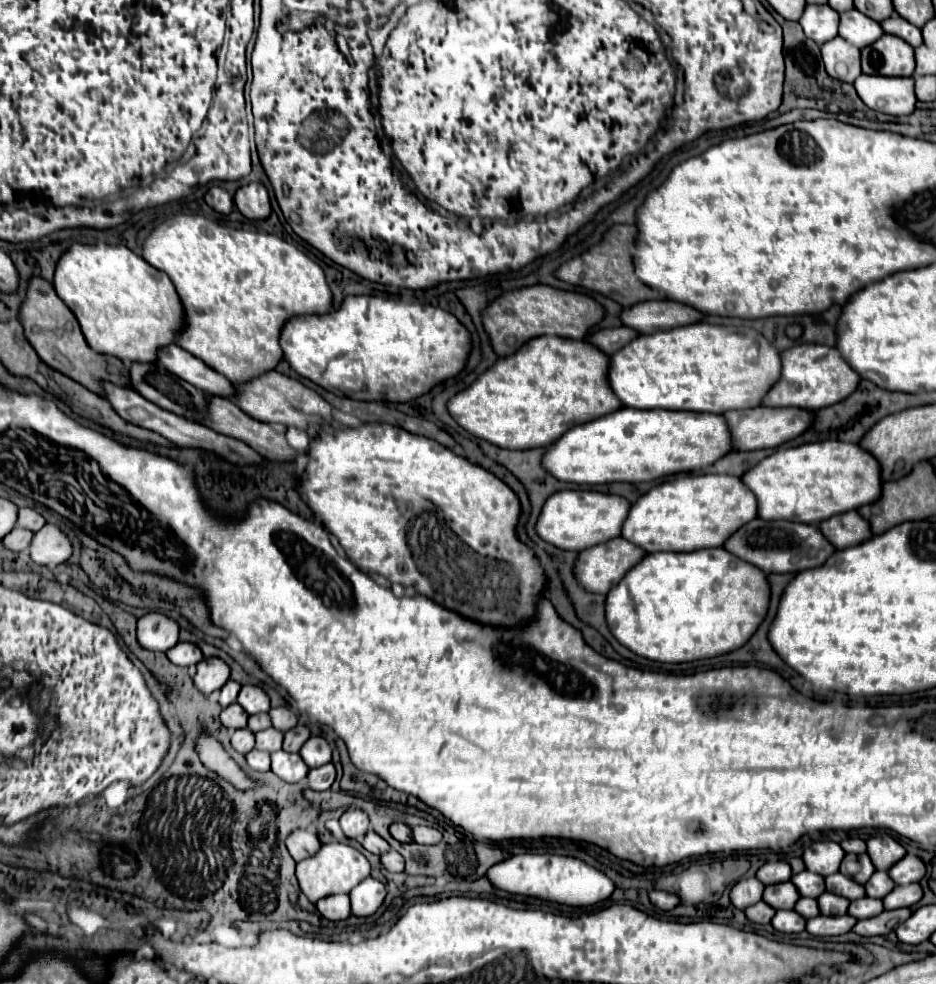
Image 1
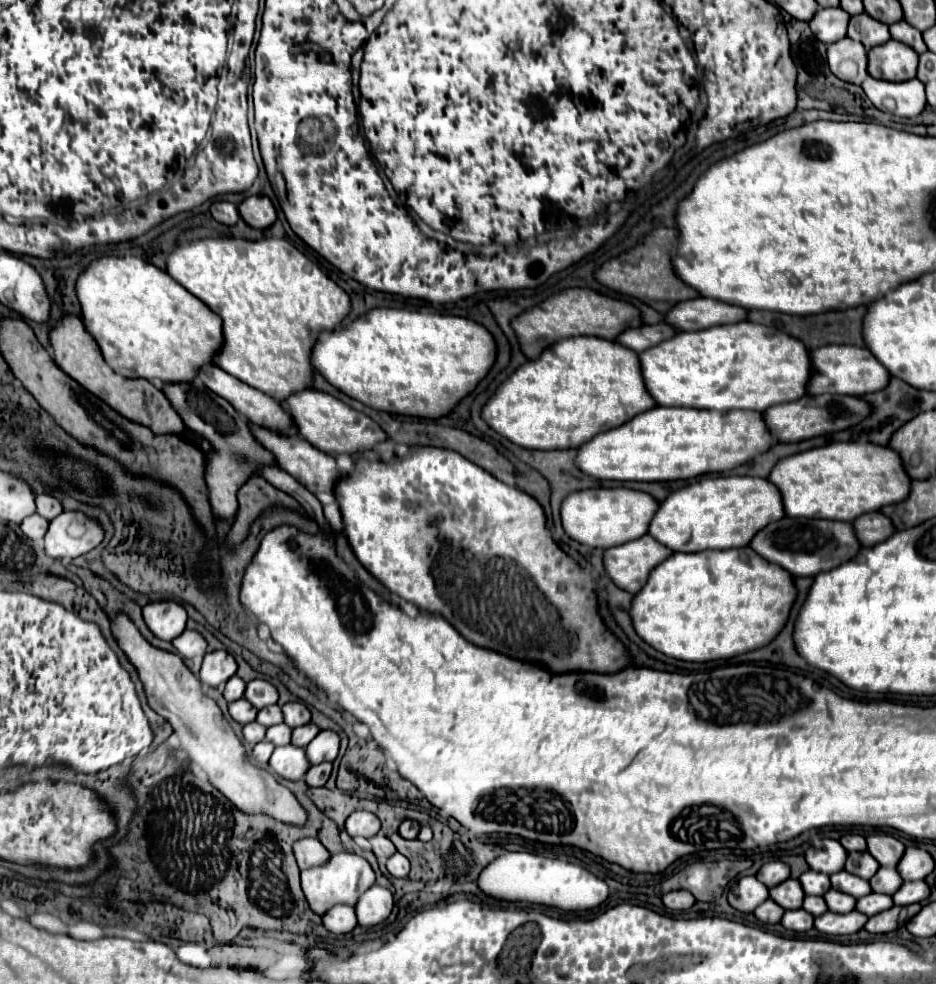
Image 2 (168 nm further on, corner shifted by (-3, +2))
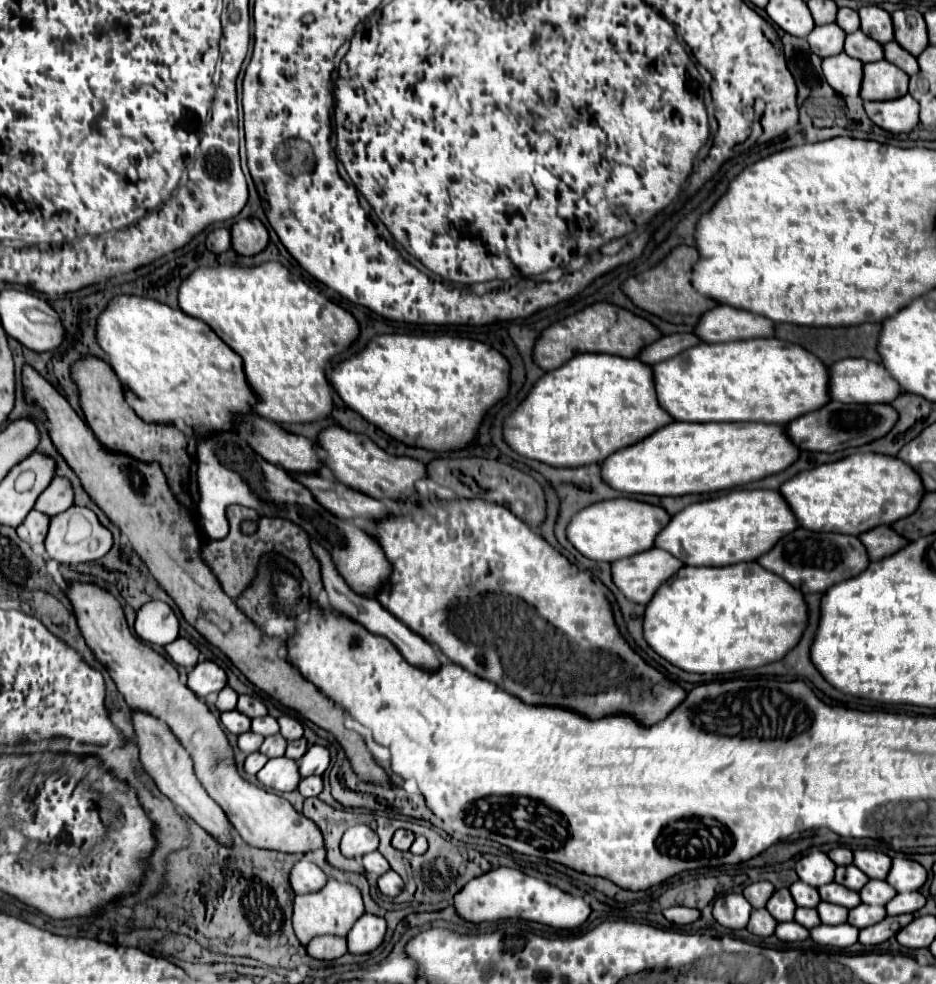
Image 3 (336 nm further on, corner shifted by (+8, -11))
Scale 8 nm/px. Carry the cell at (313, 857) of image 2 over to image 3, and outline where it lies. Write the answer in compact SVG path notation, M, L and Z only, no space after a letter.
M299 859L289 873L289 881L295 893L315 893L327 883L327 875L321 867L309 863L307 859Z

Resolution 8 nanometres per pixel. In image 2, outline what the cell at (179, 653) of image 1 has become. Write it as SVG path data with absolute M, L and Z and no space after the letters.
M184 630L180 636L176 636L172 640L172 644L180 656L190 658L190 660L202 658L206 654L206 646L208 646L206 640L202 638L202 634L196 630Z

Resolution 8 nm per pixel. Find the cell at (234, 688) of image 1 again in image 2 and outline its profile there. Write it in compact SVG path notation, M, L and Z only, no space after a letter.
M234 676L234 678L230 678L230 680L226 682L224 698L226 698L228 702L234 702L234 700L238 700L238 698L244 696L244 688L246 688L246 682L244 682L242 678Z

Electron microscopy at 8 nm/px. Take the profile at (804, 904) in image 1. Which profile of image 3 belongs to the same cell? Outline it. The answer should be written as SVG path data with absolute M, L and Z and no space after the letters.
M797 909L795 911L795 921L807 929L811 927L817 927L821 923L819 915L817 915L817 909Z

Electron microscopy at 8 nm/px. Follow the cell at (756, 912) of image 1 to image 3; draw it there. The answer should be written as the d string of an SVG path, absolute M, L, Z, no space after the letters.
M755 909L751 913L747 931L751 931L753 935L759 935L759 937L769 937L769 935L773 935L775 925L777 925L777 921L767 913L767 909Z

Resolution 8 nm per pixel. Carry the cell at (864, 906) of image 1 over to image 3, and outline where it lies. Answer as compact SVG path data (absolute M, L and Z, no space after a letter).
M857 905L855 909L849 911L849 923L863 929L863 927L869 927L869 925L875 925L875 921L881 921L885 917L885 907L881 905Z

